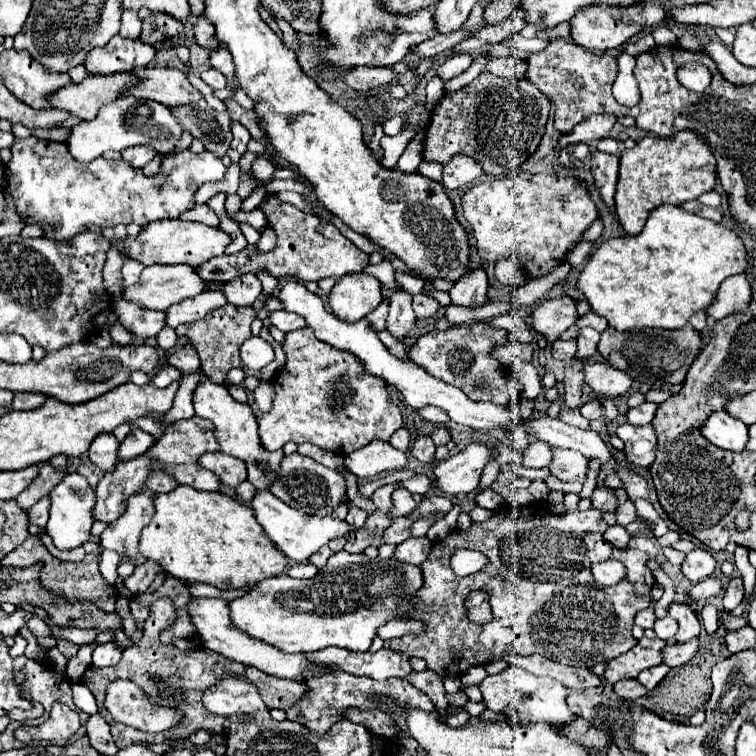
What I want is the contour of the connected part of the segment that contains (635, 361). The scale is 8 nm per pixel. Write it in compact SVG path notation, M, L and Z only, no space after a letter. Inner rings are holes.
M691 324L679 330L629 330L617 332L607 328L599 342L599 354L615 368L629 372L635 380L645 382L653 388L671 388L685 380L685 374L701 348L701 336Z

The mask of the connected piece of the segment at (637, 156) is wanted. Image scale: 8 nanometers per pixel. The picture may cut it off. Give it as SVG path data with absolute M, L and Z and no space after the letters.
M683 130L671 138L645 136L635 148L625 150L619 160L619 182L615 192L615 212L627 234L639 234L653 208L661 204L679 206L687 200L711 192L717 180L715 156L709 144L695 132Z

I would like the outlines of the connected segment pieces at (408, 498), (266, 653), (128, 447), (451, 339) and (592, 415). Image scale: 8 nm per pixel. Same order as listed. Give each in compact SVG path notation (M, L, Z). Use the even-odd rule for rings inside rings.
M397 488L391 494L391 500L393 500L393 506L389 510L391 518L405 516L405 514L409 514L409 512L413 512L417 508L417 502L413 500L413 494L409 490L405 490L405 488Z
M193 598L187 604L187 612L189 612L193 626L197 628L197 634L201 636L203 646L229 660L249 664L249 666L259 668L265 674L271 674L277 678L289 678L289 680L297 680L301 674L305 678L311 678L319 672L319 668L315 668L315 664L309 664L309 660L305 660L303 654L277 652L277 648L273 648L269 644L261 644L259 640L253 640L253 638L245 636L243 632L239 632L237 628L233 628L231 620L229 620L229 602L223 598Z
M133 428L133 430L129 432L129 436L119 444L119 454L117 454L117 458L119 458L119 460L131 460L131 458L135 458L135 456L141 456L141 454L145 454L145 452L151 448L153 442L155 442L155 438L153 438L151 434L143 432L143 430L139 430L139 428Z
M475 322L471 326L455 326L449 332L439 332L439 330L427 332L411 346L407 354L417 366L425 368L429 374L437 376L439 380L445 380L447 384L461 388L471 400L475 402L489 400L493 404L507 406L511 394L507 388L505 372L501 364L497 364L497 360L489 360L489 348L493 348L493 344L501 344L501 340L507 340L505 330L497 330L483 322ZM479 382L485 382L489 388L479 390L477 388Z
M591 400L591 402L583 404L579 410L581 410L583 418L587 418L589 422L593 422L593 420L599 420L599 418L603 416L603 406L599 404L599 400Z

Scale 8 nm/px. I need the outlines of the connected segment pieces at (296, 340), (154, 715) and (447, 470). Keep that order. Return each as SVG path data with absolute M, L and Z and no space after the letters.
M309 326L289 332L283 344L287 364L273 378L275 398L267 414L257 416L261 446L269 452L279 450L285 442L311 442L335 454L349 454L373 440L389 440L403 426L399 408L391 402L385 382L369 376L353 356L333 352L321 344Z
M113 680L107 686L105 708L113 720L149 733L168 730L183 717L177 708L157 706L145 700L137 684L129 680Z
M473 442L463 452L437 462L433 468L435 486L449 496L469 494L477 488L485 464L491 460L489 444Z

